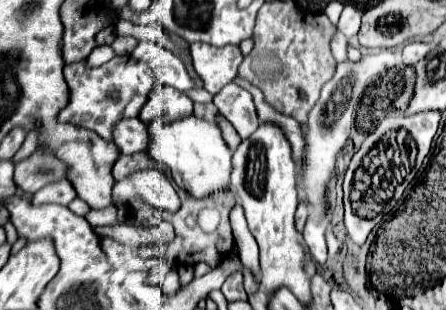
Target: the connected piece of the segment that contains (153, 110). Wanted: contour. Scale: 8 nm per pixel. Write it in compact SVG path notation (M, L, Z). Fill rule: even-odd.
M156 80L154 90L148 96L148 102L142 106L140 120L148 124L148 120L162 118L162 120L178 120L180 116L192 114L192 100L182 94L180 90Z

